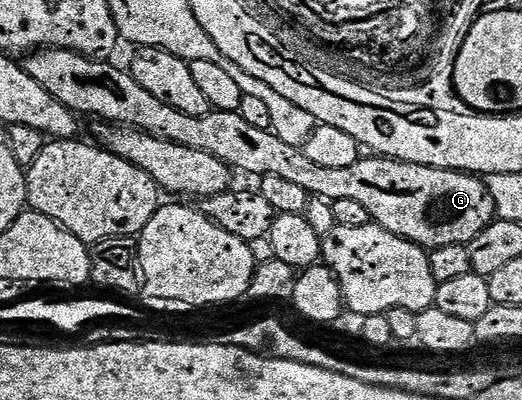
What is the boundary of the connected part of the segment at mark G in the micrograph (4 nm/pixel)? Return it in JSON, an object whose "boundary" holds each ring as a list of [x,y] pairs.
{"boundary":[[[65,48],[36,50],[25,60],[28,61],[23,61],[22,67],[26,74],[30,74],[30,78],[46,90],[46,94],[58,98],[62,106],[81,117],[97,116],[95,119],[100,122],[137,128],[154,138],[162,138],[190,150],[202,150],[237,173],[249,172],[253,178],[286,178],[302,186],[302,190],[306,190],[312,198],[329,202],[338,199],[358,202],[381,228],[414,242],[419,248],[431,250],[459,244],[467,246],[497,219],[491,194],[479,175],[387,158],[361,158],[354,166],[346,166],[343,170],[326,170],[326,166],[310,162],[301,149],[282,142],[273,131],[250,126],[239,112],[213,110],[205,116],[191,116],[182,114],[182,110],[174,110],[174,106],[166,106],[166,102],[158,102],[154,94],[138,86],[131,71],[124,69],[123,72],[108,64],[112,62],[79,56],[77,52]]]}

